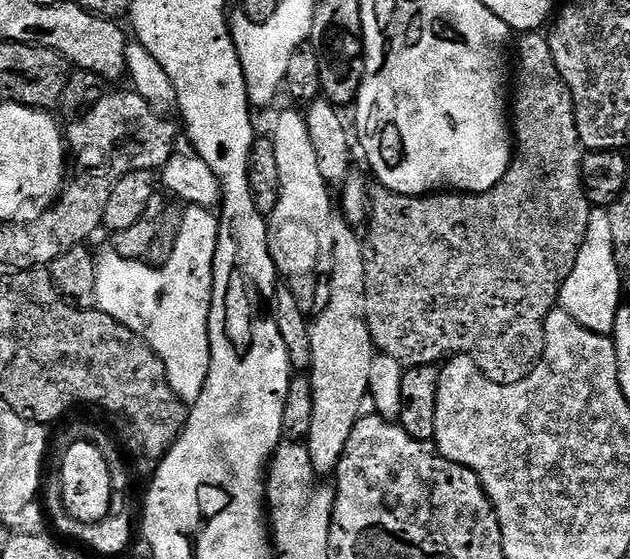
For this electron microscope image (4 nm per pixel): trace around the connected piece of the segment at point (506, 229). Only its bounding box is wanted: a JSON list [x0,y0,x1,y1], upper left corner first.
[365,31,593,384]

